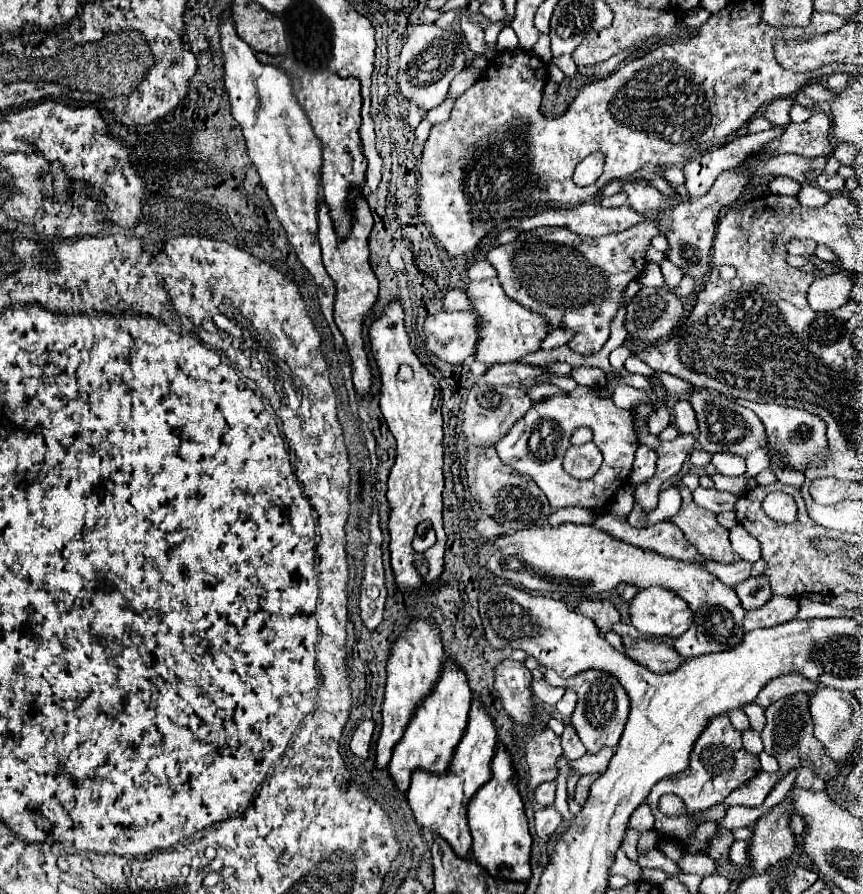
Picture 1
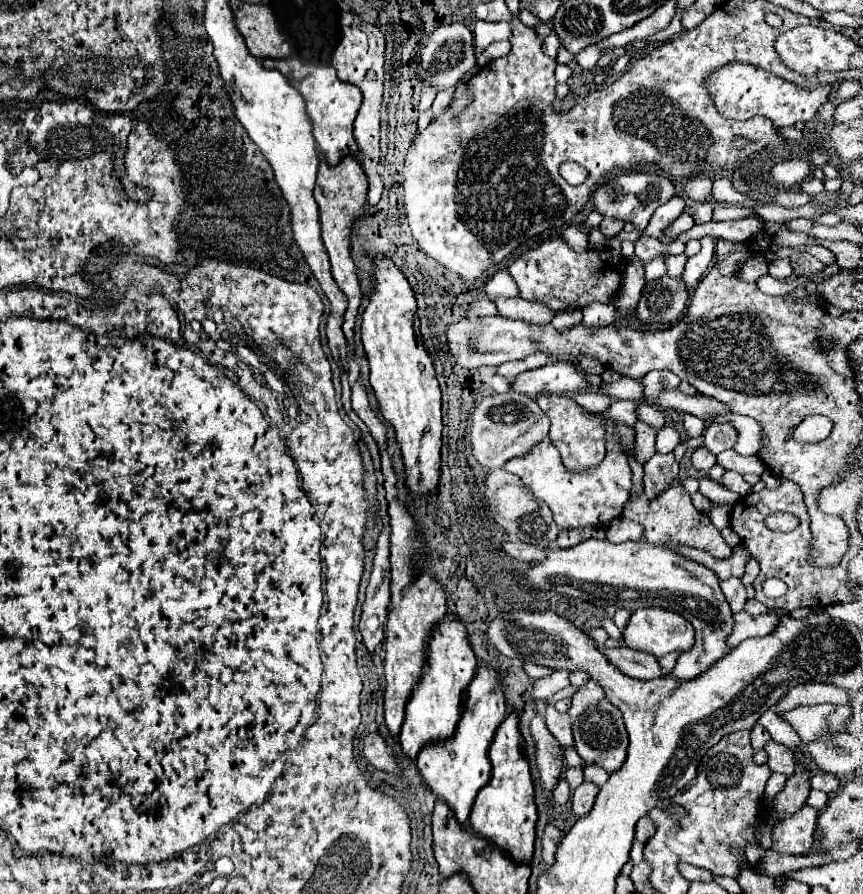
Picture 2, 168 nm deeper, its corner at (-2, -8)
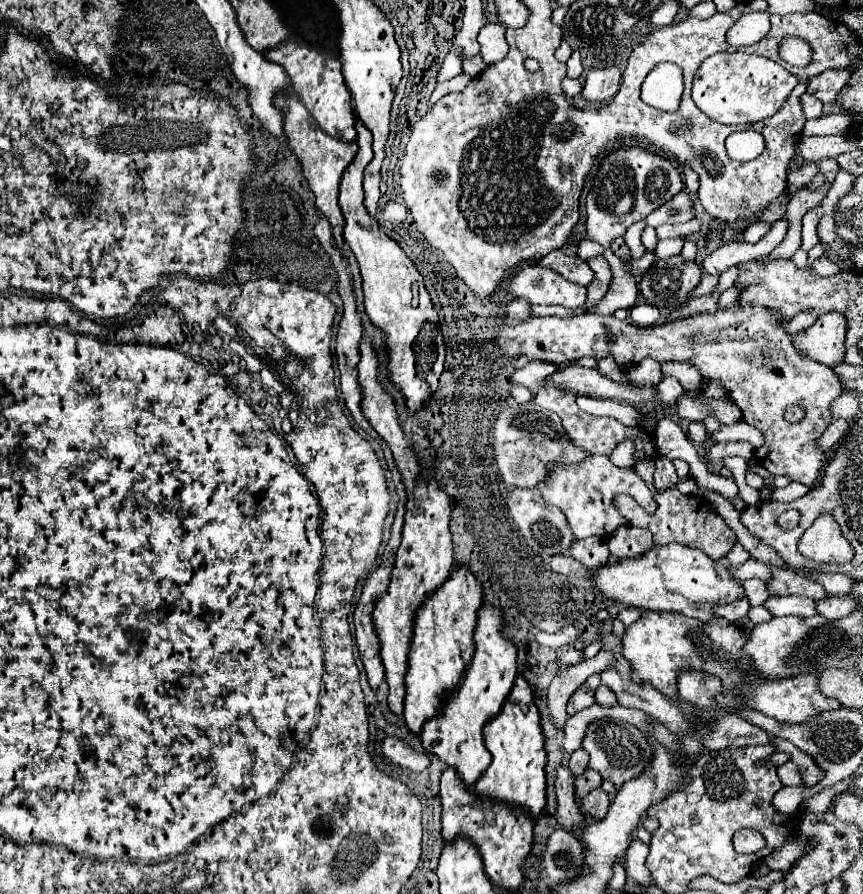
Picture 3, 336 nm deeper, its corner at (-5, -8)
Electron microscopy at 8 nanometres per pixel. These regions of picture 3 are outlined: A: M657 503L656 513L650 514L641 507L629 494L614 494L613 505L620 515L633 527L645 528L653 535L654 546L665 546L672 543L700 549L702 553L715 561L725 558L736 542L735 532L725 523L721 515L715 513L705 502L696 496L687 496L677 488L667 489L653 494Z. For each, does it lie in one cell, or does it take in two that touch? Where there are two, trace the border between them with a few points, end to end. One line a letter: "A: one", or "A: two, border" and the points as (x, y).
A: one

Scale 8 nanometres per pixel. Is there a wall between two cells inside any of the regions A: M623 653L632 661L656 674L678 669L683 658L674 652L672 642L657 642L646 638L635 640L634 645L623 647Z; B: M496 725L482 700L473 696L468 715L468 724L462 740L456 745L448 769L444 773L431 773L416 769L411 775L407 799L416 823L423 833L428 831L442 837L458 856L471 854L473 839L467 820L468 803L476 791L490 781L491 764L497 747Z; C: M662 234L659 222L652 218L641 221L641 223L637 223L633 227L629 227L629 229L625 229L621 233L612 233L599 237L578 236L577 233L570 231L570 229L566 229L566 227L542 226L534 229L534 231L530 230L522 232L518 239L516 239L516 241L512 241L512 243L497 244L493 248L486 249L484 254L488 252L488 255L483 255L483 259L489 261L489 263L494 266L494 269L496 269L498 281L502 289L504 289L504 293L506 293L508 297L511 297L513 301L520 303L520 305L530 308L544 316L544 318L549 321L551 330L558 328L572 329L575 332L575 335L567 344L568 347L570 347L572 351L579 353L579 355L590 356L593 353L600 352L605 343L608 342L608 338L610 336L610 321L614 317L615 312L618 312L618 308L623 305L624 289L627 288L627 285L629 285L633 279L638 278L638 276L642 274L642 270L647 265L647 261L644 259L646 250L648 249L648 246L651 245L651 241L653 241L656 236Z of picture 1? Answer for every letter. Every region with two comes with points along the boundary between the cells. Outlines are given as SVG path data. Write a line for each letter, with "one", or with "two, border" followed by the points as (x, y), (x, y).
A: one
B: one
C: one

